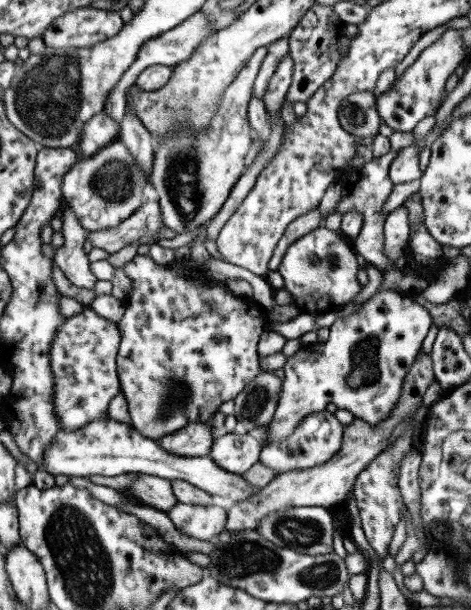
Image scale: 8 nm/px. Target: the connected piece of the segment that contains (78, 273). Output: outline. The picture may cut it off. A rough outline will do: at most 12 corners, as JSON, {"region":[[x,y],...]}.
{"region":[[70,208],[58,218],[64,244],[51,259],[70,284],[90,290],[97,278],[82,249],[85,231]]}

